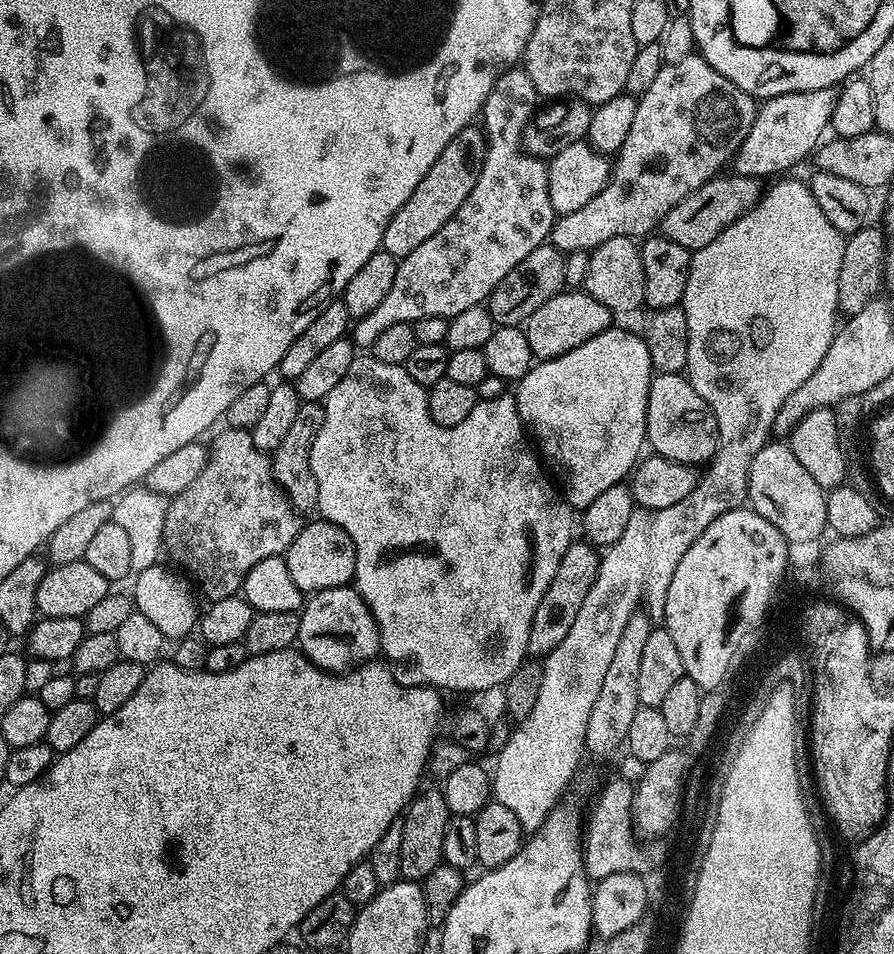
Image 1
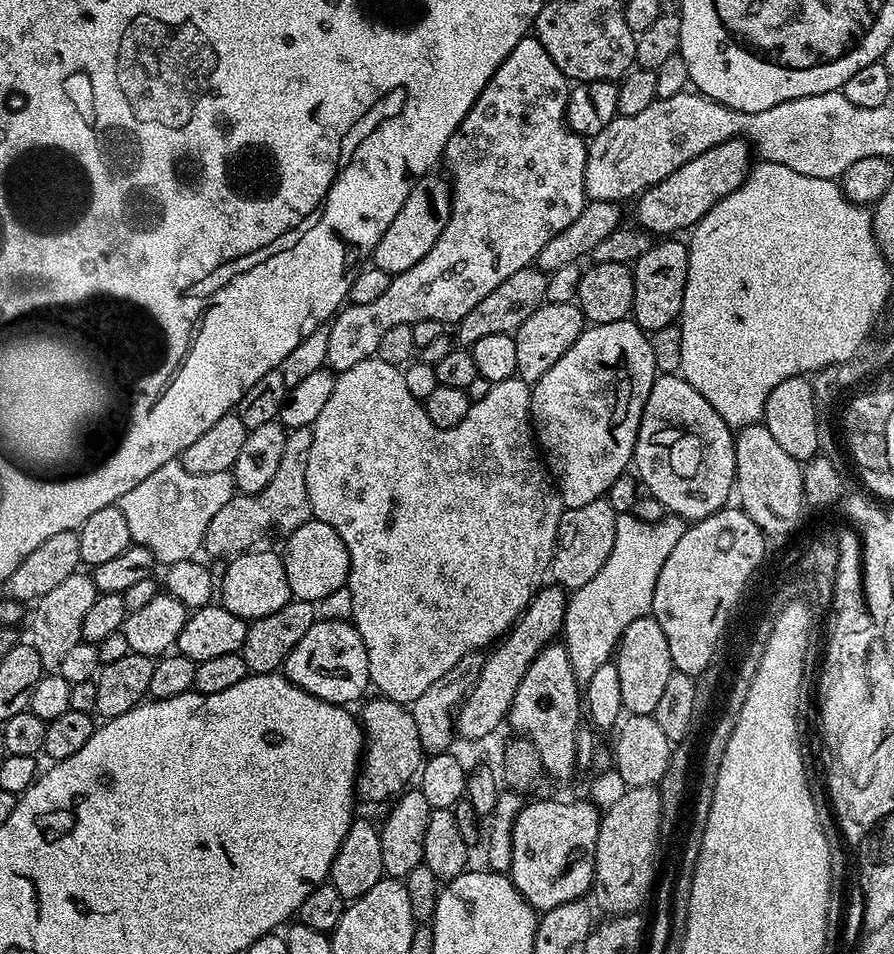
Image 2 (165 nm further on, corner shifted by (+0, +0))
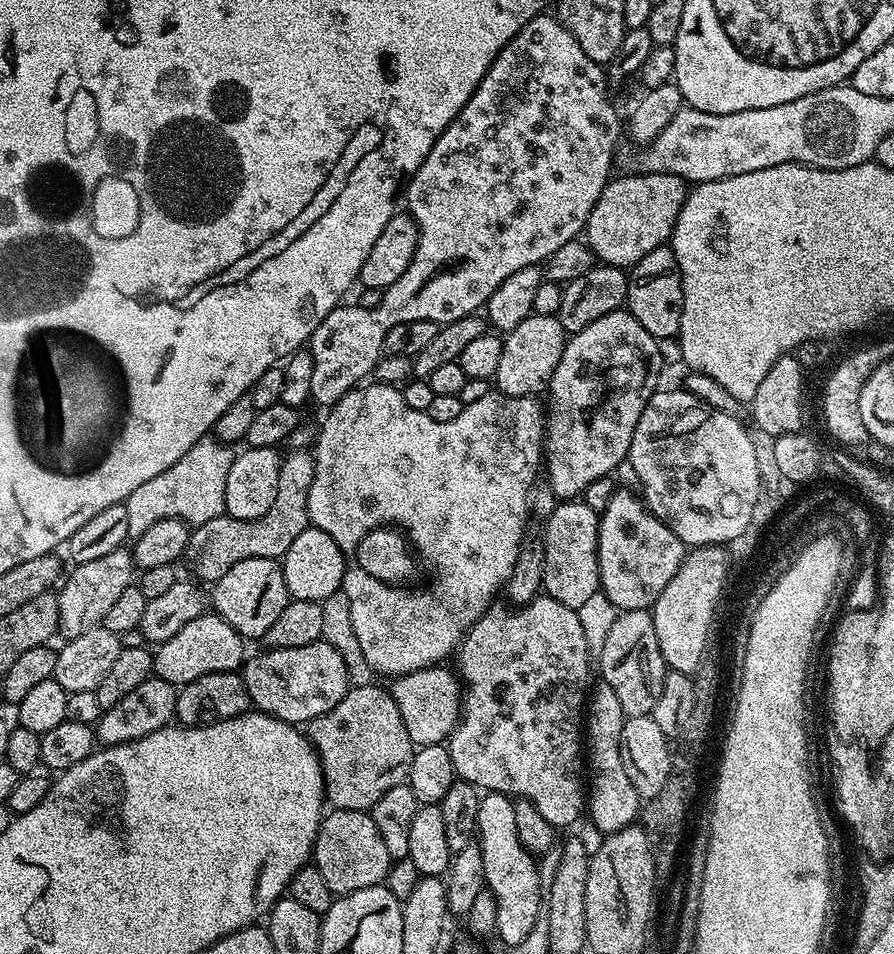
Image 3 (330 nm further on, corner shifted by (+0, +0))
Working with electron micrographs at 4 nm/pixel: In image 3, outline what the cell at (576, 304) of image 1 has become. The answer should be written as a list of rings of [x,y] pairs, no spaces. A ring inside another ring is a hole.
[[[559,315],[527,316],[514,330],[510,330],[503,337],[502,358],[498,361],[498,370],[494,377],[494,384],[499,391],[507,396],[535,396],[539,397],[548,392],[548,384],[556,375],[558,362],[564,358],[566,333]]]

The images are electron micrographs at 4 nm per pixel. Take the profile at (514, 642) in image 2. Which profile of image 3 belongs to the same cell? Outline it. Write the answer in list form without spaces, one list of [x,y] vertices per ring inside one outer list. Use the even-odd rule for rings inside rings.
[[[448,666],[423,668],[405,676],[397,676],[391,681],[390,691],[393,700],[397,703],[399,713],[402,714],[402,720],[406,724],[406,731],[410,736],[410,742],[415,746],[421,744],[444,744],[460,722],[462,681],[451,667],[449,667],[450,669],[444,667]]]

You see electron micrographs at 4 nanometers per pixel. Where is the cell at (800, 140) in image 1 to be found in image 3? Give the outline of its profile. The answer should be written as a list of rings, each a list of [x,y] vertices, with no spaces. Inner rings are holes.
[[[647,170],[641,172],[641,176],[617,175],[609,179],[598,202],[594,202],[594,210],[590,210],[586,243],[600,264],[628,270],[646,258],[650,250],[671,241],[678,214],[690,191],[689,185],[674,174],[654,174]]]

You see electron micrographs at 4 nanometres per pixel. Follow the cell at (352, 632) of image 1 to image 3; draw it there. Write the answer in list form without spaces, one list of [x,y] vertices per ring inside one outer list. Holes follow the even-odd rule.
[[[321,638],[310,646],[270,648],[260,650],[257,656],[249,655],[242,665],[242,675],[251,707],[297,726],[307,725],[334,709],[350,689],[350,681],[343,654],[326,641]]]

